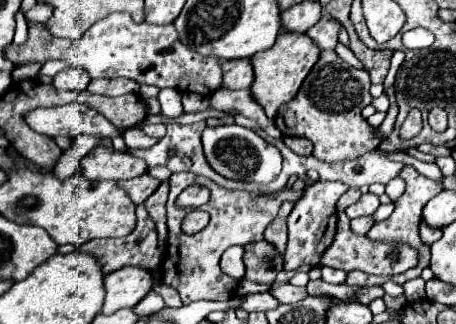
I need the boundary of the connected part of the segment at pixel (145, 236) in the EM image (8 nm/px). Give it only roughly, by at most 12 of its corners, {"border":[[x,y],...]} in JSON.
{"border":[[144,205],[136,227],[120,239],[92,239],[80,253],[104,275],[122,267],[158,269],[156,225]]}

